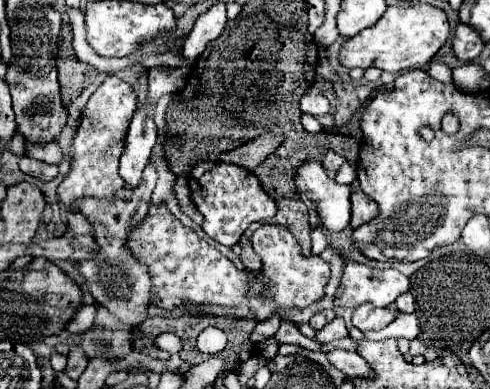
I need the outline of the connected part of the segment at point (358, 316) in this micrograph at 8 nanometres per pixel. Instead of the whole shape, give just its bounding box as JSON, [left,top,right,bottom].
[352,304,398,332]

